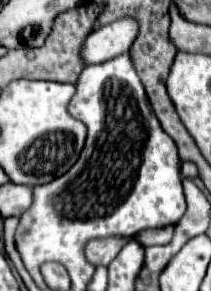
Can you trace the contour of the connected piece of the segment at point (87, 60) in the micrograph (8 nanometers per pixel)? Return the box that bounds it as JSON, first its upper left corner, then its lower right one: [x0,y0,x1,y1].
[80,17,136,65]

